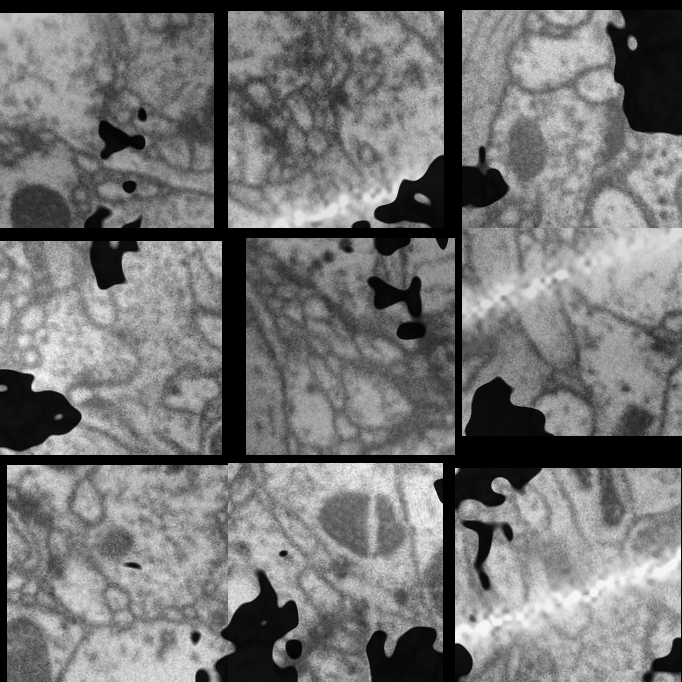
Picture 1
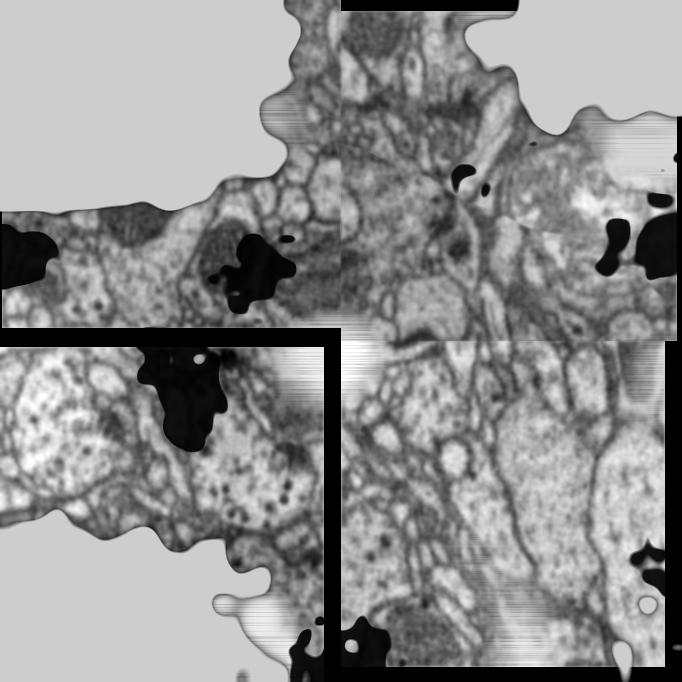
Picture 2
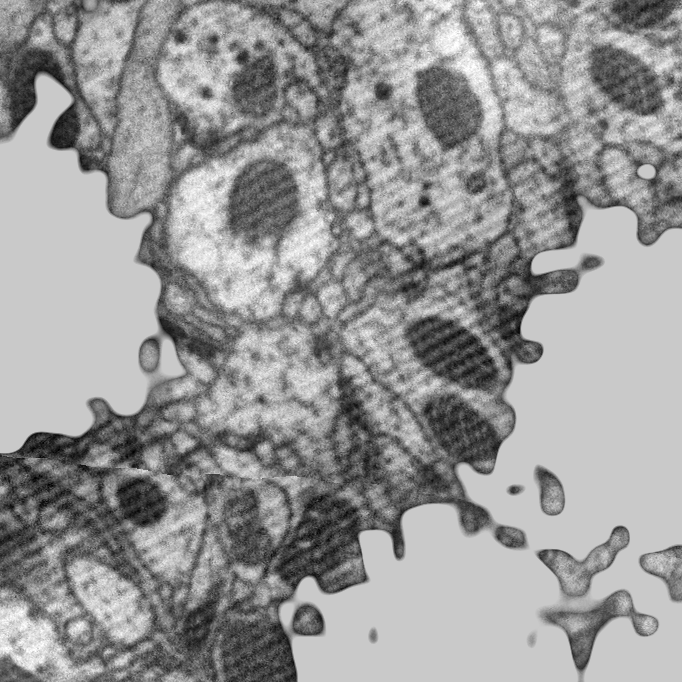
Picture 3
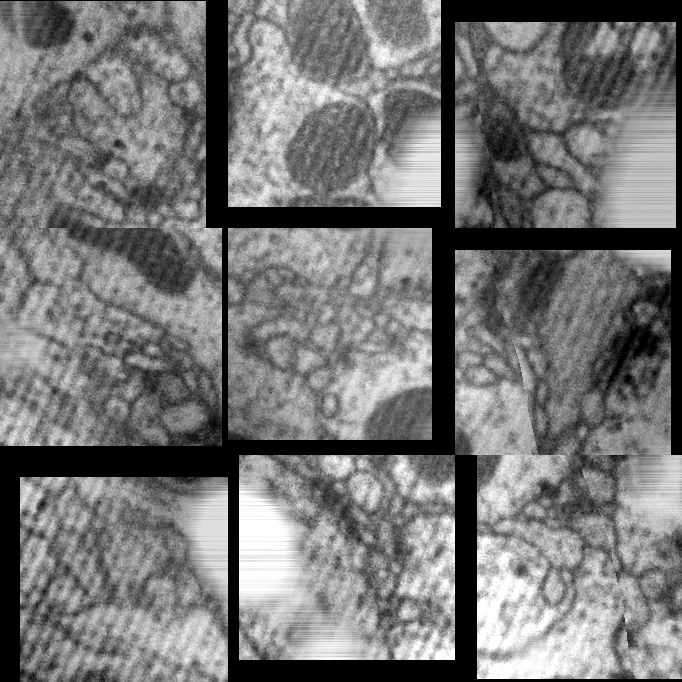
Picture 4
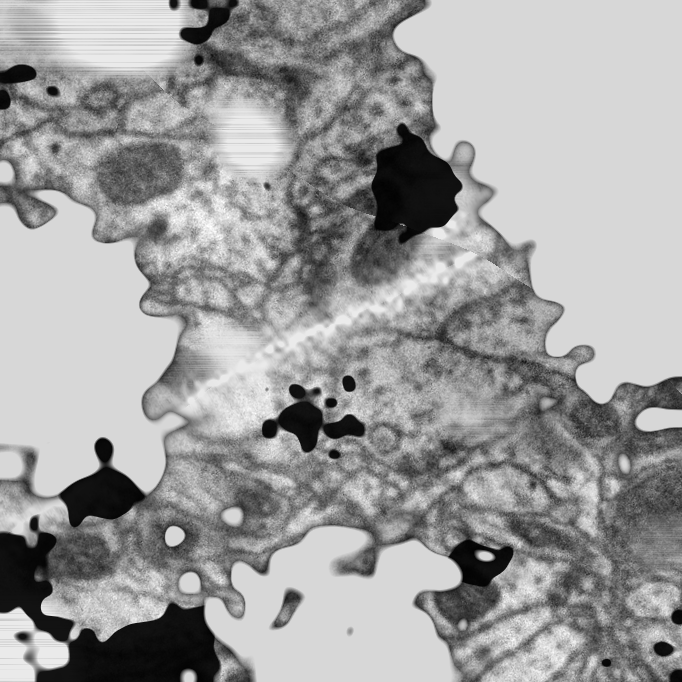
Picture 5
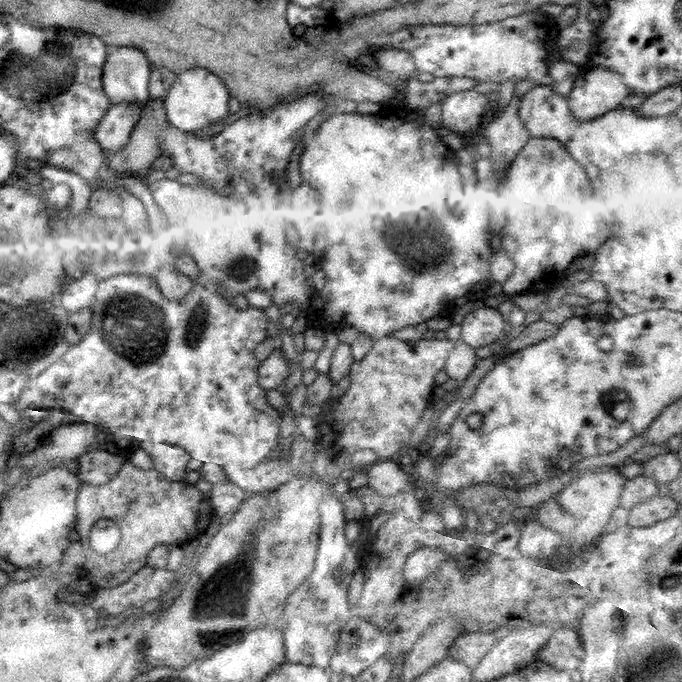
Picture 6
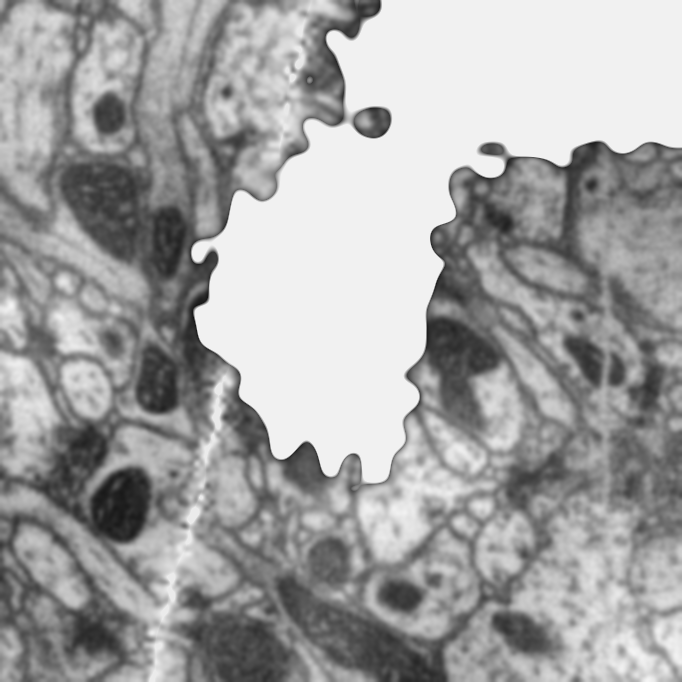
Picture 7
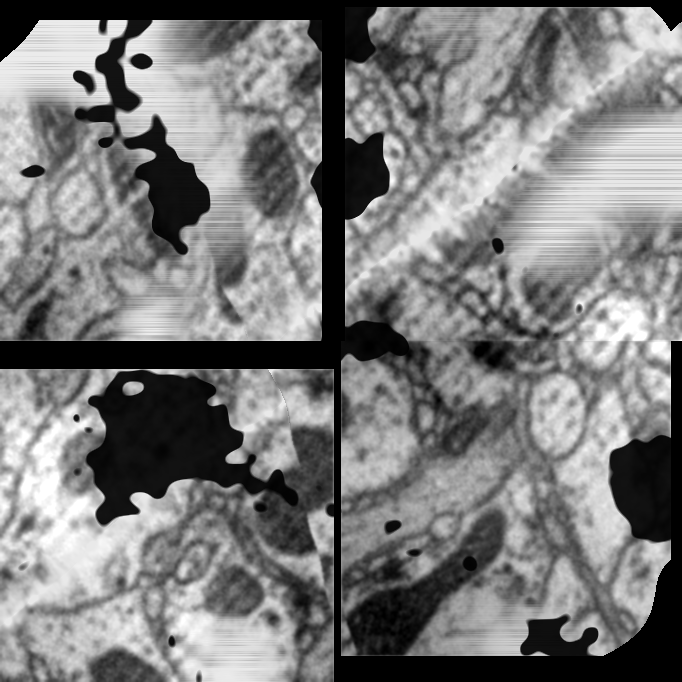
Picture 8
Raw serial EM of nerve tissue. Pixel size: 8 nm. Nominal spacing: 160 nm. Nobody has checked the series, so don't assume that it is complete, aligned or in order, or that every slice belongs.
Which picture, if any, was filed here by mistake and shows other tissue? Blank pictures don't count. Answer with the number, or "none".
2

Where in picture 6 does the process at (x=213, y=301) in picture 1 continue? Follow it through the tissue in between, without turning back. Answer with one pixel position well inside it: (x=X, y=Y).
(x=470, y=649)

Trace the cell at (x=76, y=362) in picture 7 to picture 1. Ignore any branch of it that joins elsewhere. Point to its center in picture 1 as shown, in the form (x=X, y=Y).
(x=563, y=422)

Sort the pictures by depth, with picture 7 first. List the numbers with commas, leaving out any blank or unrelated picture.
7, 5, 3, 8, 4, 6, 1

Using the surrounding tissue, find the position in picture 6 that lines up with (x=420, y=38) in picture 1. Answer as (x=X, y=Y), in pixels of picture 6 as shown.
(x=657, y=404)

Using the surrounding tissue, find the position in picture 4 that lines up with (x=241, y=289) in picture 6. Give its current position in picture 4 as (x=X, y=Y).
(x=364, y=256)

